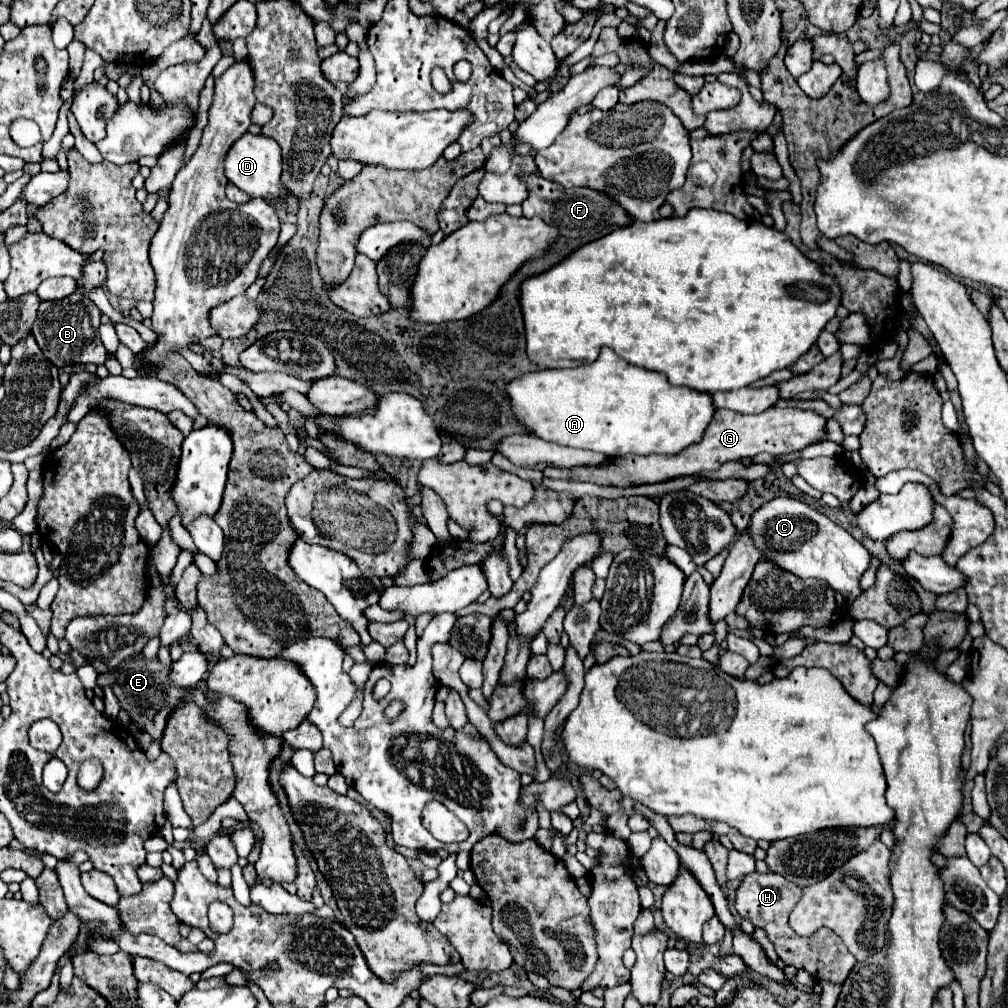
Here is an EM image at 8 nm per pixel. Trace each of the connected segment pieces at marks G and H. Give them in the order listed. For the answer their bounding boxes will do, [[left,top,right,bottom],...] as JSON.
[[544,409,826,487],[736,873,856,983]]

